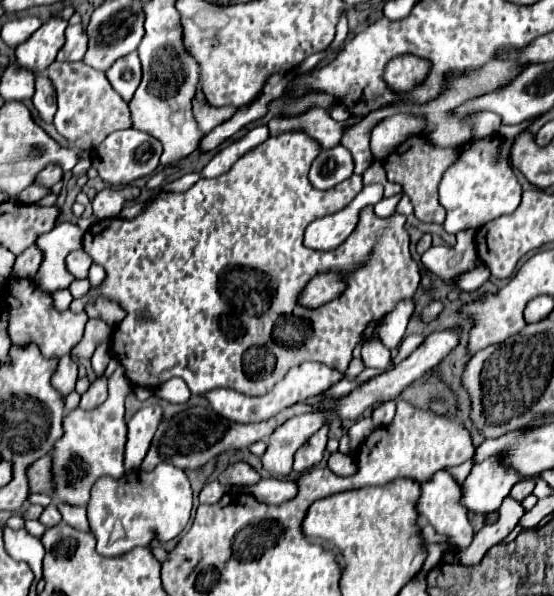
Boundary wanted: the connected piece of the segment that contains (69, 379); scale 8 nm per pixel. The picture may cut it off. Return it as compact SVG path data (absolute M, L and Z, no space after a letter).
M71 356L59 358L57 370L51 376L51 384L55 386L55 390L59 390L63 396L67 396L69 392L73 392L75 382L77 382L77 364L71 360Z

